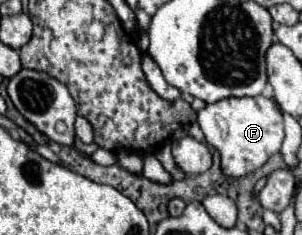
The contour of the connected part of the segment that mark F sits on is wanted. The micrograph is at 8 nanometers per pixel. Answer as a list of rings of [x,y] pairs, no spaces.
[[[241,97],[223,99],[207,105],[197,113],[197,123],[205,133],[209,145],[221,153],[221,169],[229,177],[243,177],[259,169],[273,153],[281,149],[283,143],[283,117],[273,99]]]

